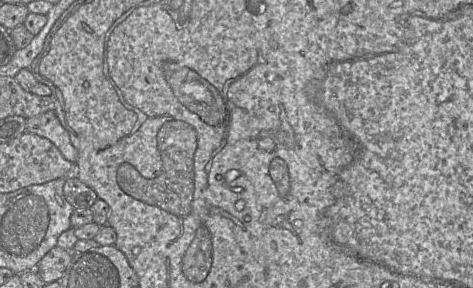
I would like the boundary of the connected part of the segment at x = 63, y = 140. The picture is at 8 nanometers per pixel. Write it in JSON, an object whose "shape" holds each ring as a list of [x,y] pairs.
{"shape":[[[47,111],[28,118],[26,131],[50,140],[68,161],[75,164],[78,150],[73,146],[68,131],[62,126],[55,111]]]}

